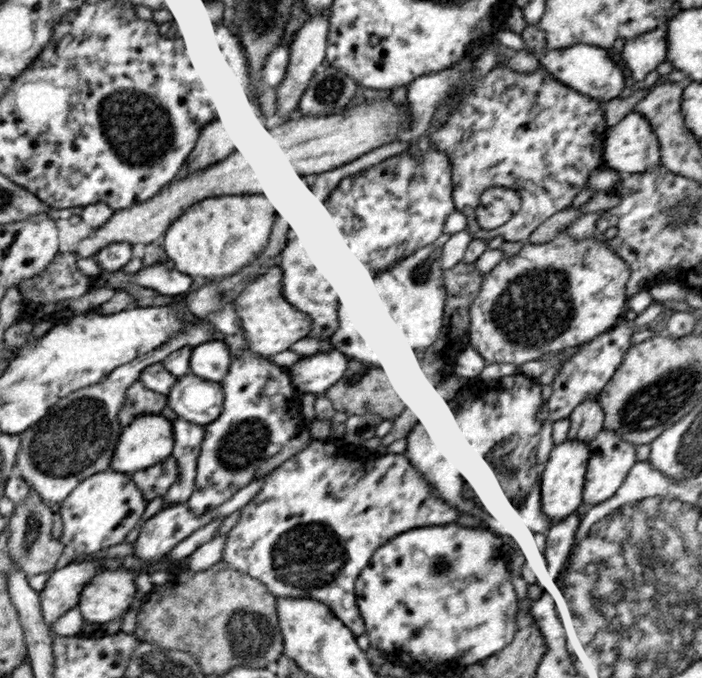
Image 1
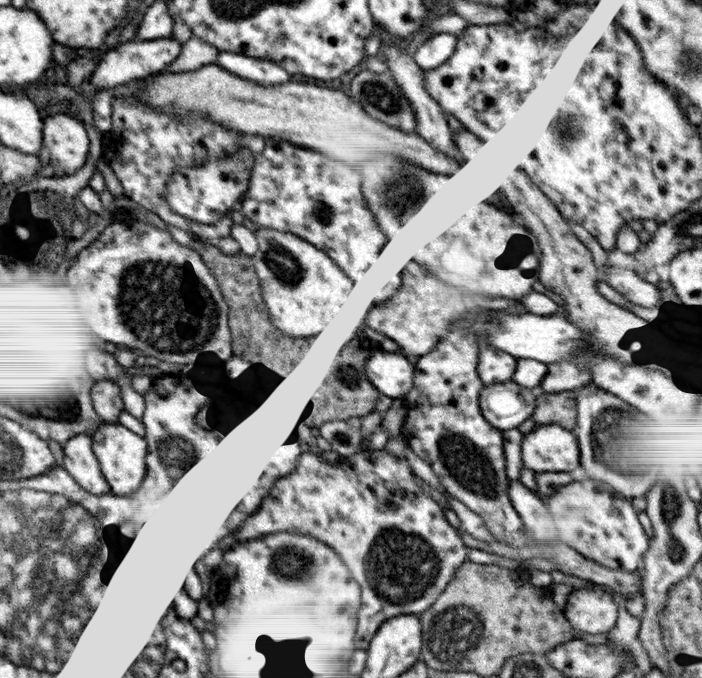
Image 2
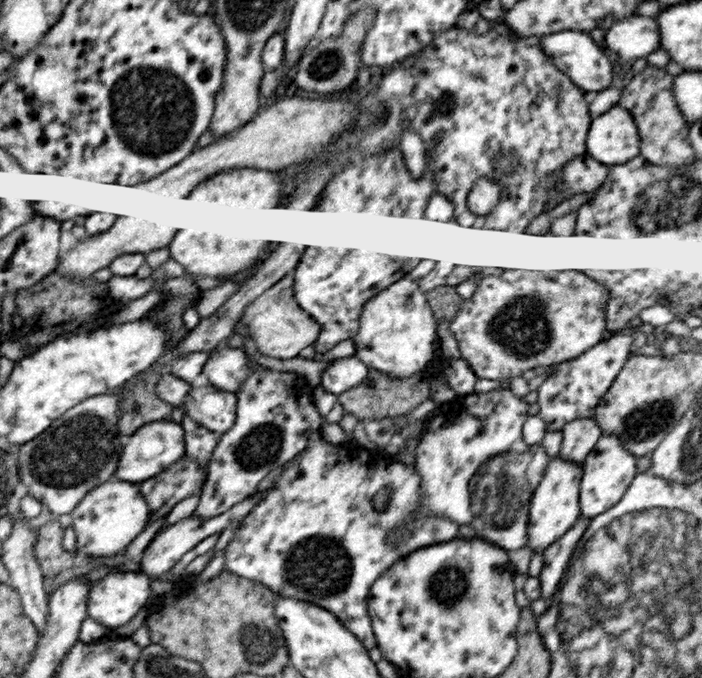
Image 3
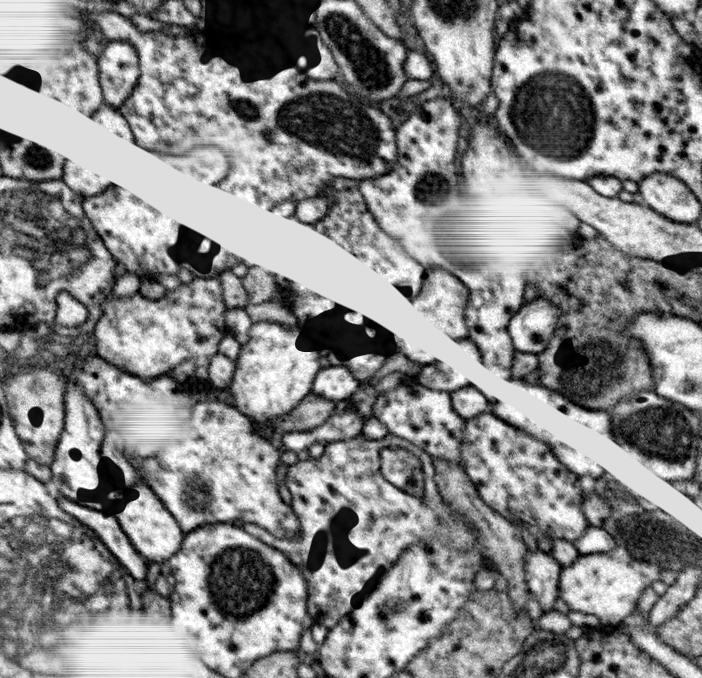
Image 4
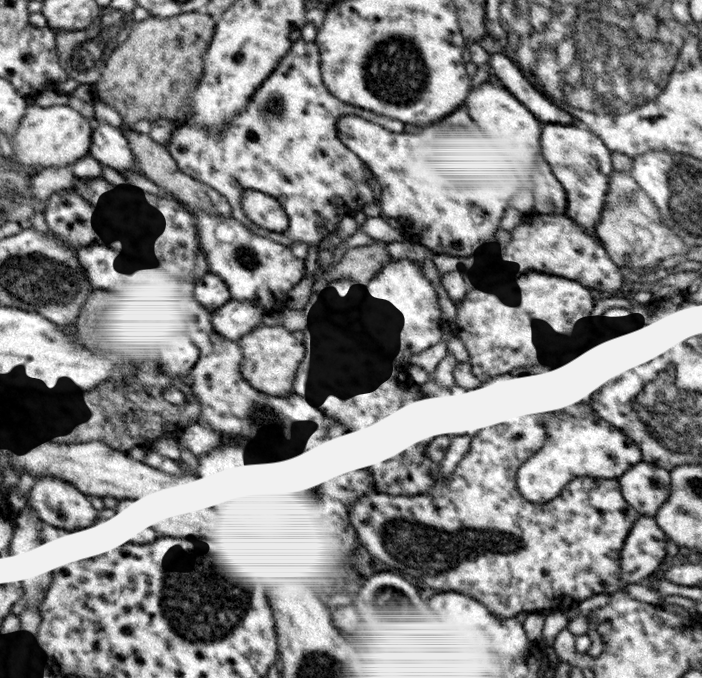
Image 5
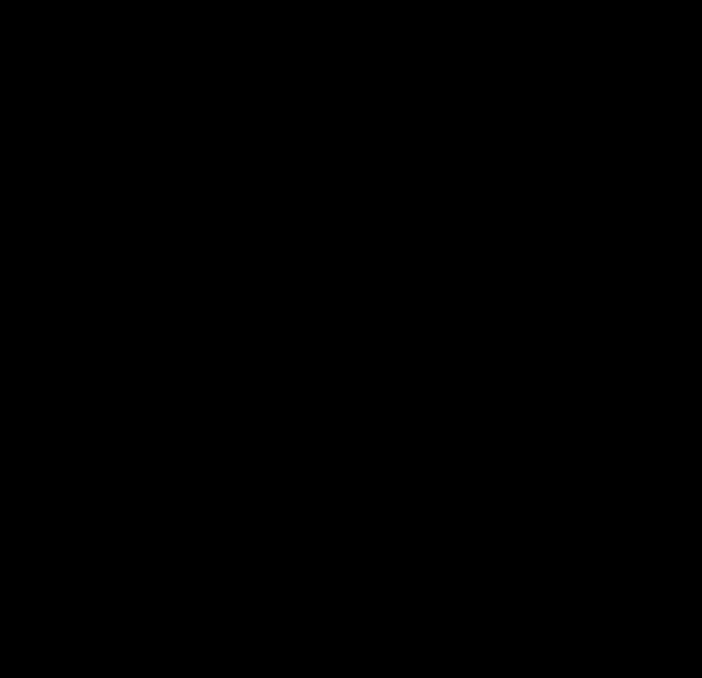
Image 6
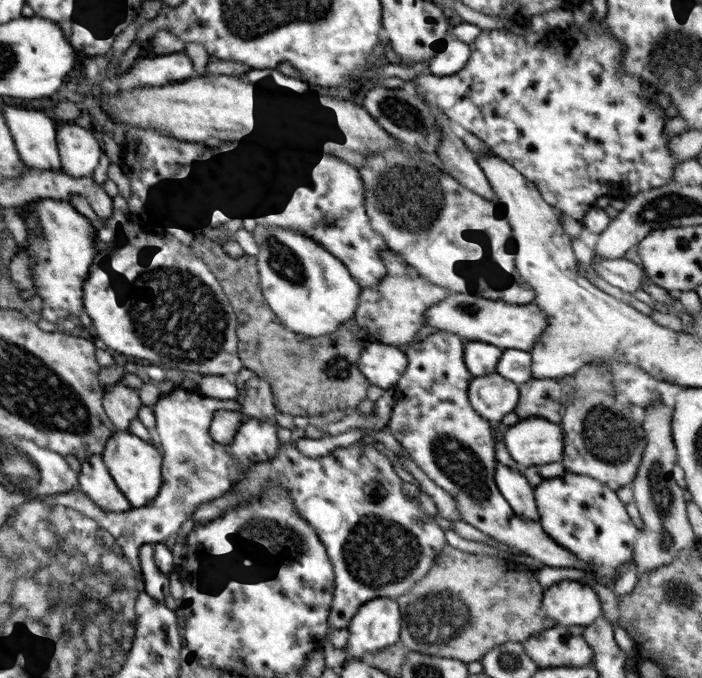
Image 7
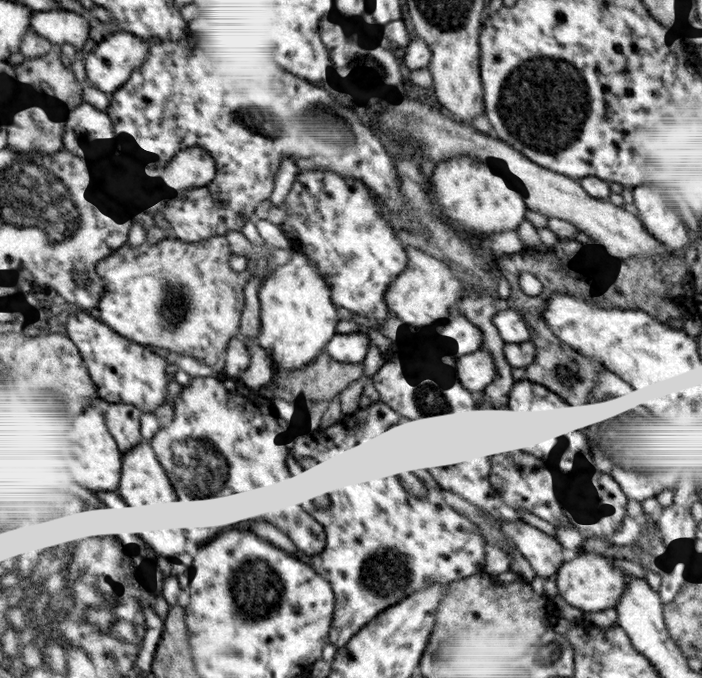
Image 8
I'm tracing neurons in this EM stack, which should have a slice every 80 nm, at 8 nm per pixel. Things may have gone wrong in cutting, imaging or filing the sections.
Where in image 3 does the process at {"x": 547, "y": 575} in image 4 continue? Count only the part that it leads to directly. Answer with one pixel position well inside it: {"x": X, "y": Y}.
{"x": 169, "y": 544}

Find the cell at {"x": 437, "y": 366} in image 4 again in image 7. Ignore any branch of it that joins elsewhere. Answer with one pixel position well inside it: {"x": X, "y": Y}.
{"x": 482, "y": 359}

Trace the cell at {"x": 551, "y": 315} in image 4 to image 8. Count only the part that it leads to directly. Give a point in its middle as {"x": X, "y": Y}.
{"x": 511, "y": 322}

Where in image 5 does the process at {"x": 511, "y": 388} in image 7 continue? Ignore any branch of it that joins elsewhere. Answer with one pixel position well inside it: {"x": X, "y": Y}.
{"x": 210, "y": 292}

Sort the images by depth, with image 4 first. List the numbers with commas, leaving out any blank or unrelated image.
4, 5, 8, 3, 1, 2, 7

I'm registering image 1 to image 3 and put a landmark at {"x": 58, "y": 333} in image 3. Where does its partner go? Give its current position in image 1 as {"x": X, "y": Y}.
{"x": 56, "y": 319}

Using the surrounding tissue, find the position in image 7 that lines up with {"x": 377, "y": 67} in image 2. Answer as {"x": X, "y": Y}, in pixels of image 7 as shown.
{"x": 391, "y": 78}

